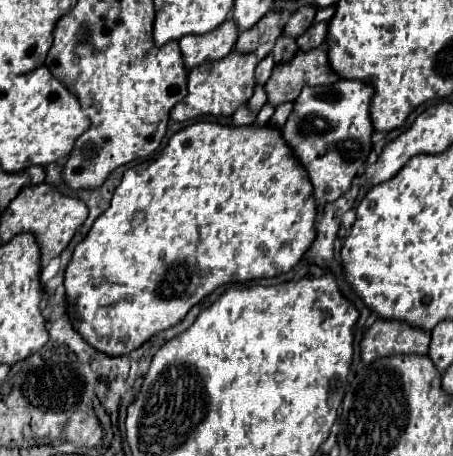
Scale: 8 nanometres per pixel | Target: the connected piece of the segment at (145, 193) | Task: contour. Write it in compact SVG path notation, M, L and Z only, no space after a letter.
M193 123L181 131L177 131L167 147L155 155L151 161L135 165L125 171L119 187L115 189L115 195L111 199L111 207L101 213L93 227L89 229L87 237L75 247L71 263L65 269L65 297L67 303L73 303L73 315L71 323L73 329L97 351L115 357L115 355L125 355L141 347L149 337L155 333L177 325L187 311L197 305L203 297L207 297L213 289L225 285L225 283L247 283L253 279L263 279L263 277L275 277L281 273L287 273L293 265L301 261L305 251L309 249L311 241L315 239L315 201L313 201L313 187L307 179L307 173L303 171L301 163L289 153L291 149L285 145L281 139L281 133L277 129L269 127L231 127L231 125L219 125L219 123Z

